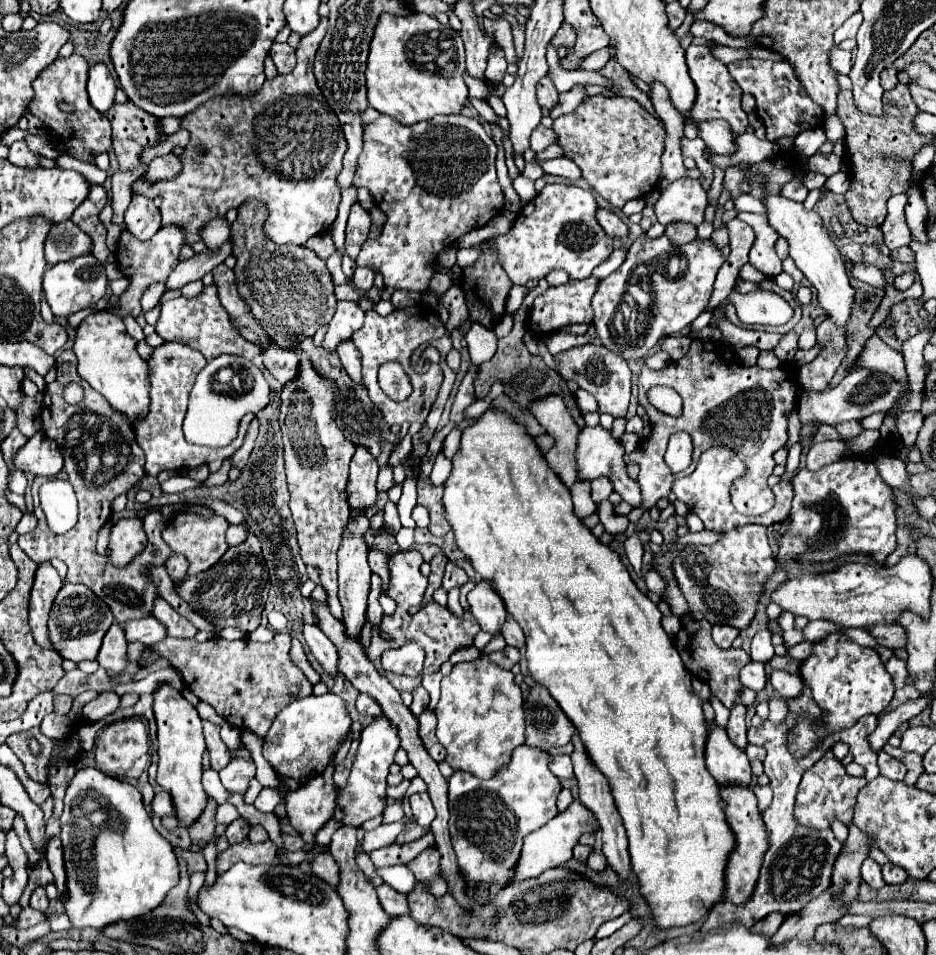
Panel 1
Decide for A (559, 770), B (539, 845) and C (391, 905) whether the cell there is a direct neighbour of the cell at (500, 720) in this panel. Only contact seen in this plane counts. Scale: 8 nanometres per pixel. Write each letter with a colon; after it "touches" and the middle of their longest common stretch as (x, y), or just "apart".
A: apart
B: apart
C: apart

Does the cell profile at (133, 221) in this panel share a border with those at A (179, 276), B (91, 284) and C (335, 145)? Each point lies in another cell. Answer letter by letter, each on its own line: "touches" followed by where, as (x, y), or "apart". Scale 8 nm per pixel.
A: apart
B: apart
C: touches (143, 194)

